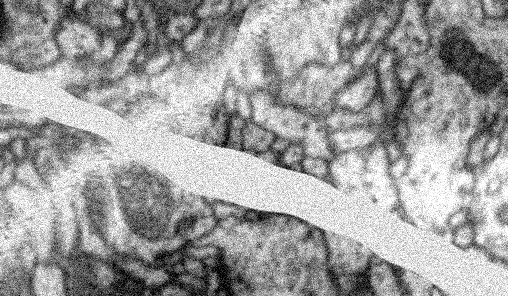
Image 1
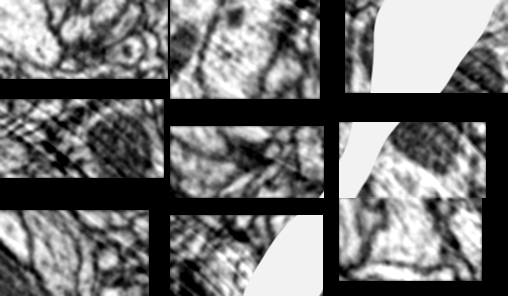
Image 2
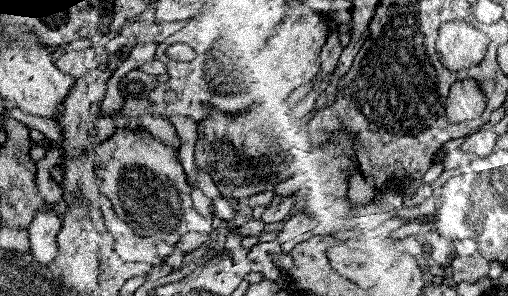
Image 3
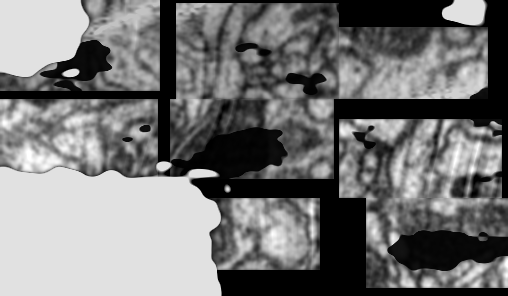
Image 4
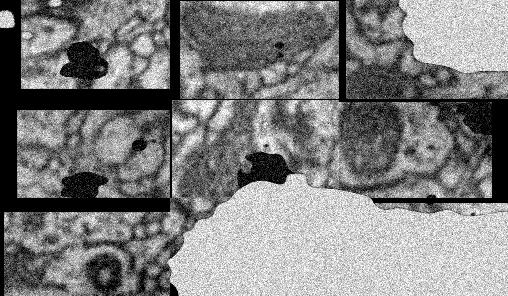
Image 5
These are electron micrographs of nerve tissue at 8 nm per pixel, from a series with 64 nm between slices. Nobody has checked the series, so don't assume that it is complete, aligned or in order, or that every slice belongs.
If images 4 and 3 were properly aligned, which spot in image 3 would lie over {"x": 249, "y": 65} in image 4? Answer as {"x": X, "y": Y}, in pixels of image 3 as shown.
{"x": 425, "y": 256}

